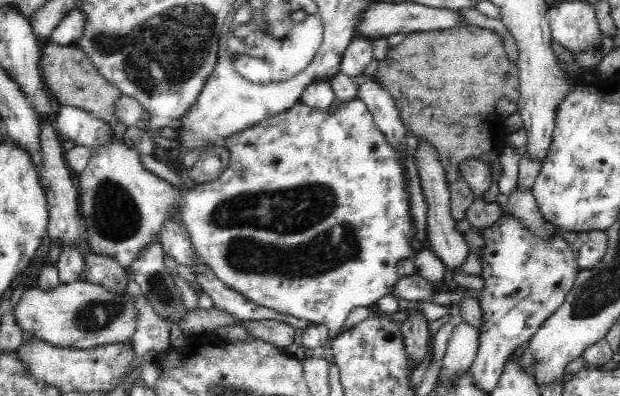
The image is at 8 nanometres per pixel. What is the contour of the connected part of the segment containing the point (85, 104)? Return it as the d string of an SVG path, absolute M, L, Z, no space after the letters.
M49 40L43 42L39 67L45 89L51 92L61 105L70 105L86 110L92 116L105 120L112 126L118 124L112 106L123 94L118 88L107 82L89 56L80 48L60 46Z

